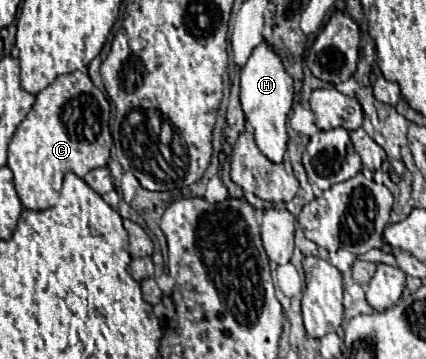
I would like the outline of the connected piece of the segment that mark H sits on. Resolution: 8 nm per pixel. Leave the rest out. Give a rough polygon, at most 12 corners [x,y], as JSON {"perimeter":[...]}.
{"perimeter":[[266,41],[240,73],[258,149],[280,163],[292,77]]}

